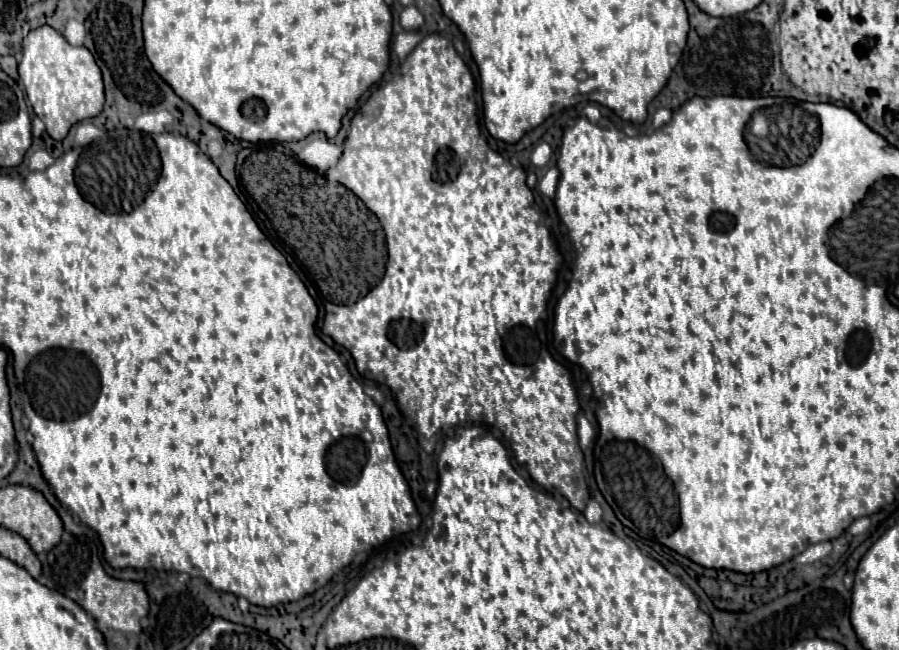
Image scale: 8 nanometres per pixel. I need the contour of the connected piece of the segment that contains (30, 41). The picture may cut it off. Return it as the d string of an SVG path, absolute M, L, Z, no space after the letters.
M42 25L38 29L32 29L24 39L24 57L18 64L19 81L24 83L26 97L29 105L32 105L34 113L44 121L46 131L52 139L62 141L70 127L82 119L96 117L102 111L104 105L104 83L100 67L96 65L92 53L86 47L74 47L70 45L56 29L50 25Z

